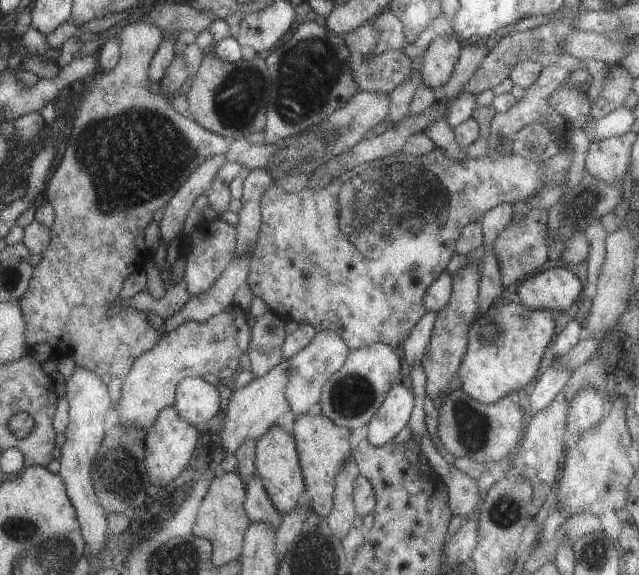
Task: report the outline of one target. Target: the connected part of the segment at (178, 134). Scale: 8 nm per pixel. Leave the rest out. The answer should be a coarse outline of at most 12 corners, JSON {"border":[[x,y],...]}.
{"border":[[142,18],[90,82],[46,180],[52,240],[18,300],[24,342],[122,380],[158,344],[108,302],[144,228],[204,158],[152,88]]}

